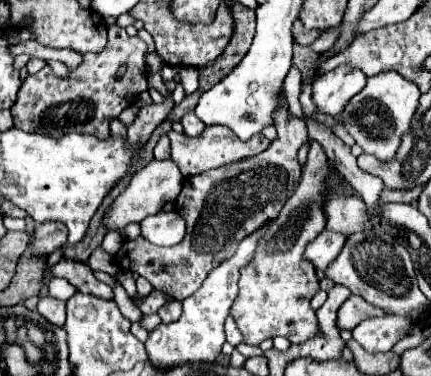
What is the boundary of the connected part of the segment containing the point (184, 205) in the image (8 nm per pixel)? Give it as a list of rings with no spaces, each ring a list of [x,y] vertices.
[[[286,94],[278,98],[278,112],[274,112],[276,140],[258,156],[230,162],[216,170],[206,170],[198,176],[184,180],[183,188],[175,201],[175,210],[186,222],[186,234],[174,248],[158,248],[138,236],[132,246],[122,244],[116,260],[122,260],[122,270],[144,276],[156,290],[166,290],[174,298],[184,300],[194,294],[206,274],[228,260],[244,236],[258,230],[266,220],[274,220],[286,200],[294,194],[302,166],[296,160],[298,148],[308,142],[304,118],[290,114]]]

